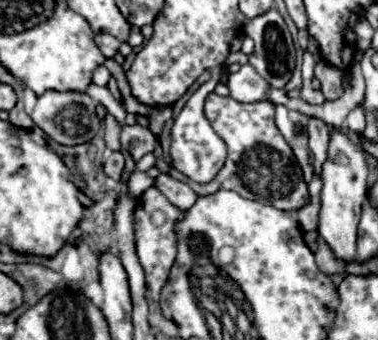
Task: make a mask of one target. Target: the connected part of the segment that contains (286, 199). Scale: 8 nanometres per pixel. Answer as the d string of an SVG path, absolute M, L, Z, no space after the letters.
M209 93L203 111L211 127L217 129L217 135L227 143L229 155L223 169L213 177L213 181L193 183L191 179L187 179L187 183L197 195L209 195L209 193L217 193L219 189L229 189L229 191L237 191L247 199L259 201L259 193L261 193L261 199L265 203L287 211L291 209L295 211L307 203L307 183L303 181L303 173L295 161L291 147L275 127L273 103L269 101L239 103L231 97L219 97L215 93Z

